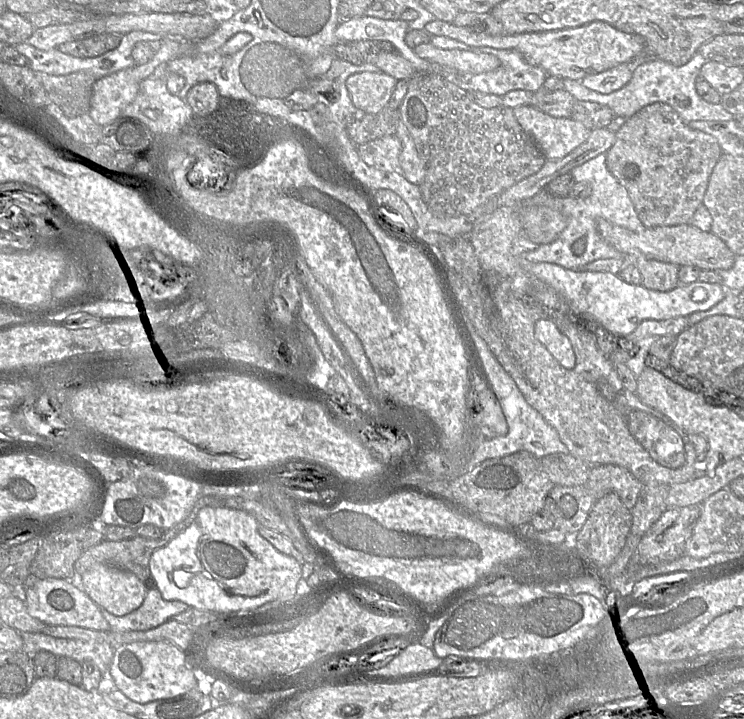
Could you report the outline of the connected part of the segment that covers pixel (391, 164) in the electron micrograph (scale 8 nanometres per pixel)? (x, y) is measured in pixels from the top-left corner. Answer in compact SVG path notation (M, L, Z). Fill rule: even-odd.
M396 135L384 136L356 146L360 158L367 165L378 170L402 174L399 163L402 145Z

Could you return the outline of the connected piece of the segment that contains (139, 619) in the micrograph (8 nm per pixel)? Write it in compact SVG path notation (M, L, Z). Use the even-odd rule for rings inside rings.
M152 588L148 589L142 605L127 615L115 616L104 608L101 608L101 613L111 632L146 631L158 627L189 608L181 601L164 600L159 589Z

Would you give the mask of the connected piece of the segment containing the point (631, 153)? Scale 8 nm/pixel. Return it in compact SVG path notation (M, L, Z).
M662 102L651 103L626 119L624 124L616 132L616 139L613 146L606 152L609 171L627 188L637 214L646 228L690 224L695 211L703 204L711 174L722 154L722 149L714 136L691 128L670 105Z

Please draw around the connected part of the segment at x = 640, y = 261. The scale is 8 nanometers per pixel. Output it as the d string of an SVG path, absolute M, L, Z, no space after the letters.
M633 258L638 266L642 285L657 291L668 291L677 287L679 283L680 266L653 258Z

